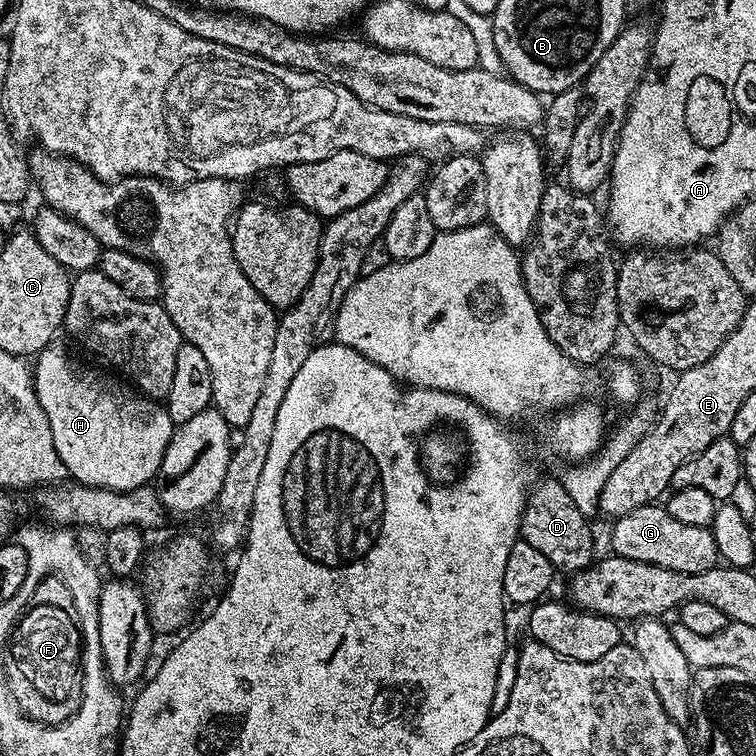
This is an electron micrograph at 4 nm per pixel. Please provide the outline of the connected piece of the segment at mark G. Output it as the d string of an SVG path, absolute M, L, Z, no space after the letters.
M659 503L638 506L638 510L630 510L630 514L615 517L613 524L616 525L612 528L611 551L622 558L686 574L705 572L721 563L722 559L711 528L677 522L669 514L667 507Z

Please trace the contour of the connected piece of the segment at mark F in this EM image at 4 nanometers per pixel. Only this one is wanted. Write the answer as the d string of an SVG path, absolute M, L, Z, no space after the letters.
M37 603L28 615L17 621L13 629L13 637L10 641L8 652L10 658L18 662L18 668L30 682L37 687L38 694L55 701L68 700L72 692L77 691L80 681L80 669L82 666L83 641L82 633L75 617L67 610L54 604Z

